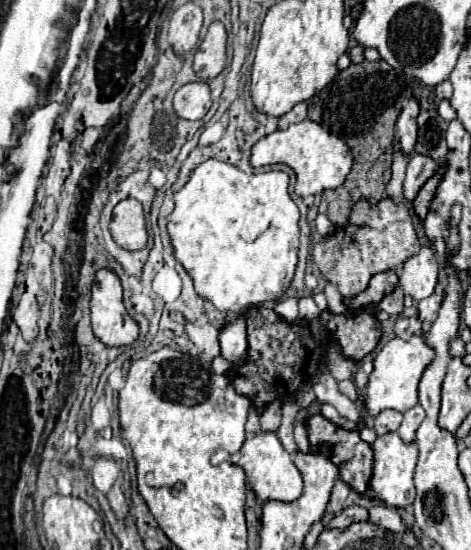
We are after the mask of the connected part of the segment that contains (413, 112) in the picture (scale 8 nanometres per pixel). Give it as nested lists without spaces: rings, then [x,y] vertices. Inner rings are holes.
[[[415,98],[407,102],[407,106],[401,110],[397,124],[395,124],[395,134],[403,146],[403,152],[411,152],[415,142],[417,142],[417,116],[419,116],[419,104]]]

